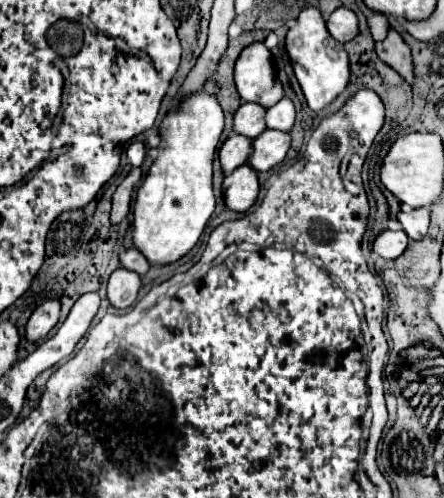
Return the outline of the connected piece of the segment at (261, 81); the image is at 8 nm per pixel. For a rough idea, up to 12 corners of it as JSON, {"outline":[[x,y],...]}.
{"outline":[[245,47],[235,63],[239,97],[261,107],[283,99],[271,53]]}

